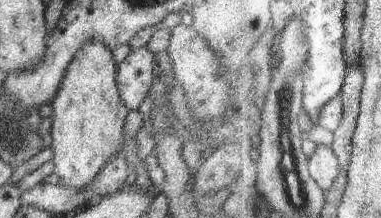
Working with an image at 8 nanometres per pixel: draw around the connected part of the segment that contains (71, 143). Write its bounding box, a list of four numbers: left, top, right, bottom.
[50,38,129,188]

